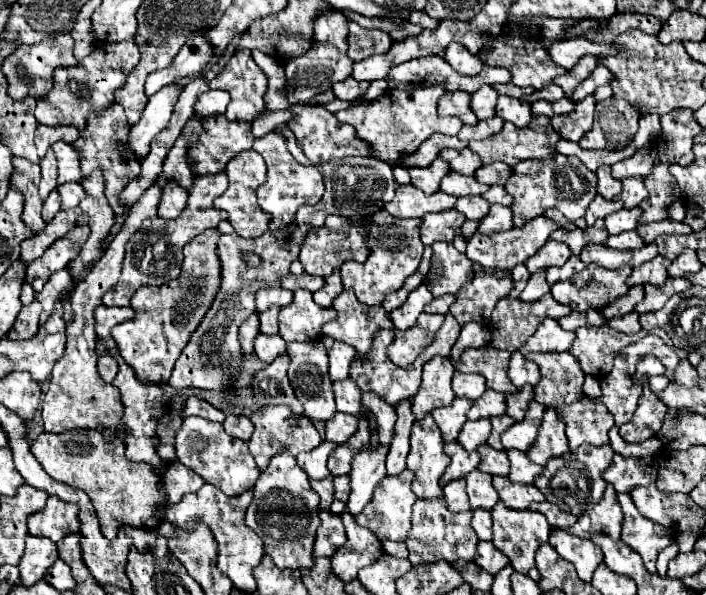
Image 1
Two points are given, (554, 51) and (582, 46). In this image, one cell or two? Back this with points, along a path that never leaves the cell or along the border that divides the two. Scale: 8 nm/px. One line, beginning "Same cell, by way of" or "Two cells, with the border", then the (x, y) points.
Same cell, by way of (568, 50)

